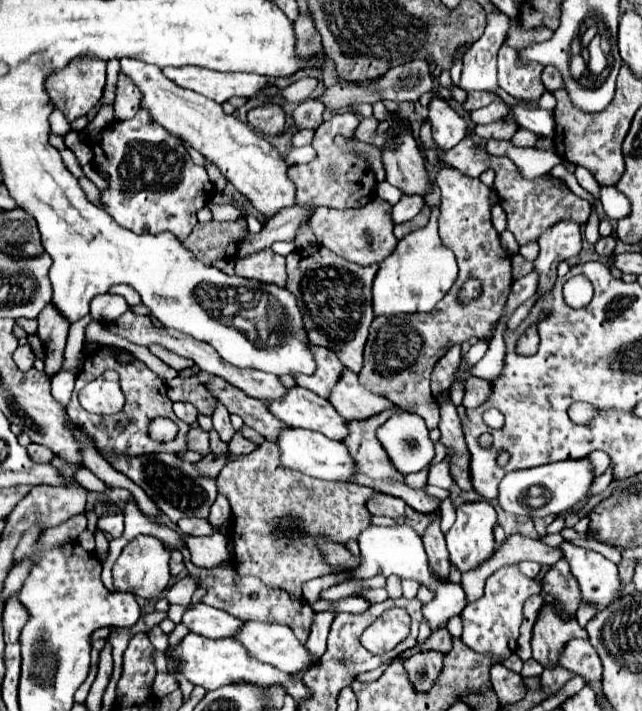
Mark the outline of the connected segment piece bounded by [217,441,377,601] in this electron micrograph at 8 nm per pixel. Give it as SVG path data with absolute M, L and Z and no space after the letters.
M263 441L255 451L247 455L235 455L221 473L217 475L217 491L229 499L233 517L229 525L229 539L233 543L233 563L239 575L253 575L261 579L267 587L279 587L289 593L293 601L301 599L301 585L309 579L323 577L333 573L335 567L325 561L325 553L321 553L317 541L335 541L339 545L347 545L349 539L357 539L359 533L371 527L371 513L367 509L367 501L377 495L375 489L343 483L343 481L321 481L315 477L307 477L303 473L281 469L277 465L279 449L271 441Z

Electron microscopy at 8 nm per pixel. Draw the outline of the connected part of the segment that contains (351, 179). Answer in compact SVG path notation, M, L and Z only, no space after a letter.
M349 111L335 113L329 123L321 123L321 127L317 129L315 139L313 139L313 143L317 143L317 159L307 165L293 165L287 171L289 181L297 189L297 193L295 193L297 205L311 207L311 209L315 209L319 205L347 209L347 207L361 207L375 197L377 179L375 179L375 173L371 171L369 163L359 159L353 151L335 147L335 143L333 143L333 137L337 133L341 133L345 137L353 137L353 131L357 125L359 125L359 119Z

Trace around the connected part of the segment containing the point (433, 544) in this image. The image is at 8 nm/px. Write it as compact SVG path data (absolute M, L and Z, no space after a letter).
M435 513L437 517L429 523L429 527L423 533L423 545L429 557L429 565L431 569L437 573L437 577L449 577L449 551L445 547L445 537L439 529L439 513Z

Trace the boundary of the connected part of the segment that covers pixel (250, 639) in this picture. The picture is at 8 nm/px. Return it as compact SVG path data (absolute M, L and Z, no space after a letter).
M245 621L233 639L239 641L251 657L257 657L285 673L295 673L315 663L305 645L301 645L285 625Z

